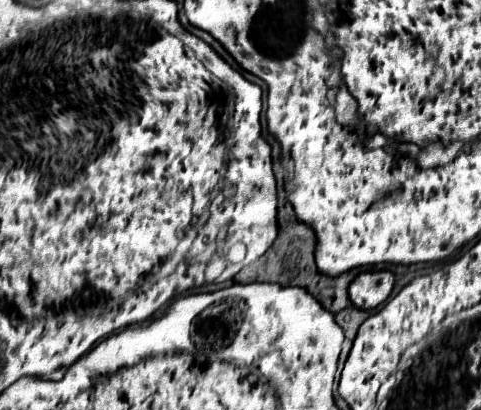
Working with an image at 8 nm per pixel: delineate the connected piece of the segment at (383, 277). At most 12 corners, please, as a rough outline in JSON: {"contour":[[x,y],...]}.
{"contour":[[391,271],[361,273],[349,285],[357,309],[387,301],[395,285]]}

